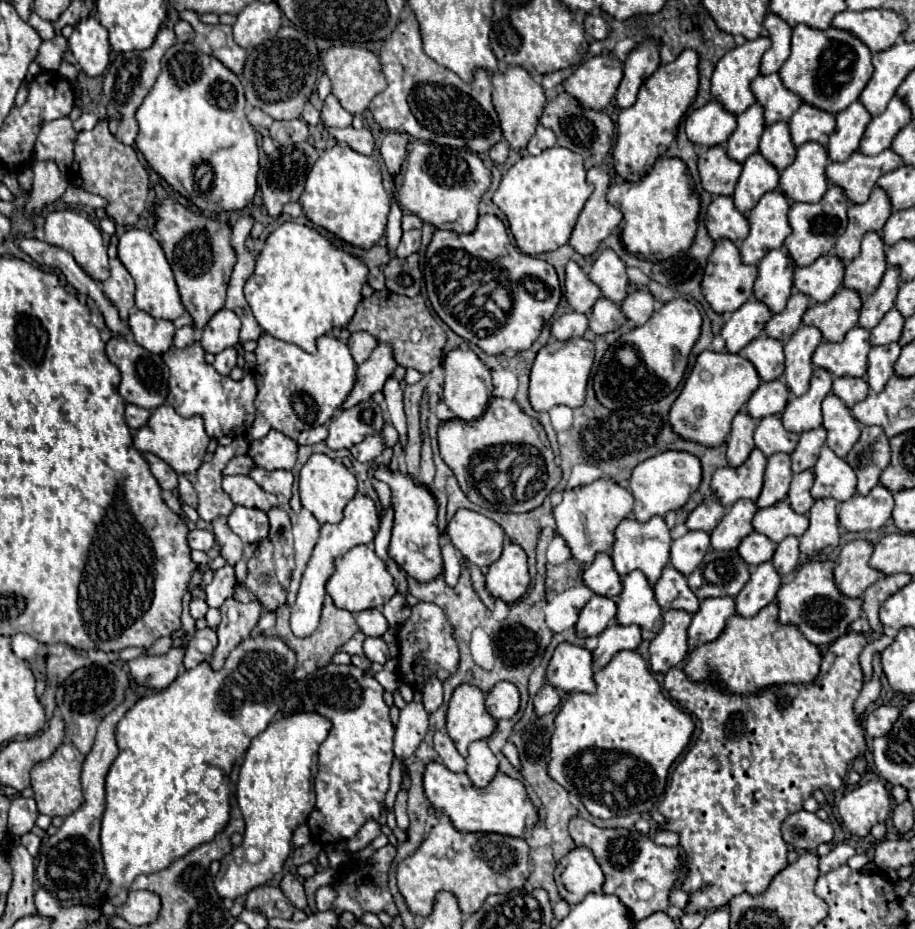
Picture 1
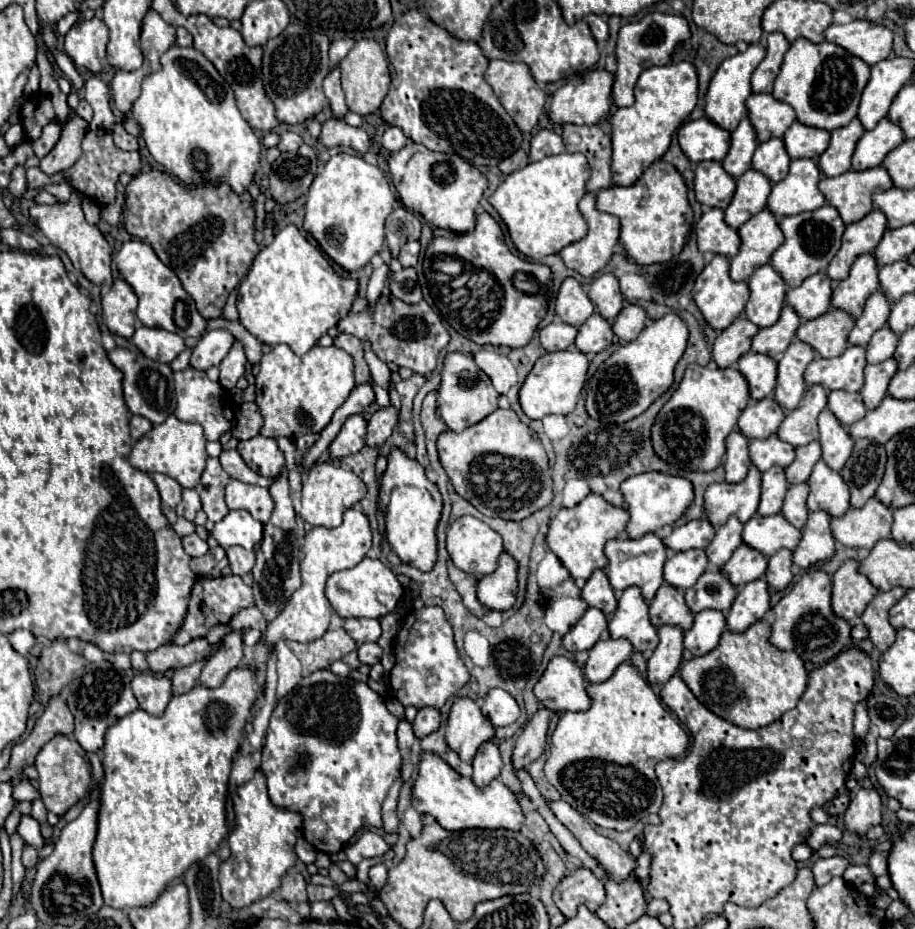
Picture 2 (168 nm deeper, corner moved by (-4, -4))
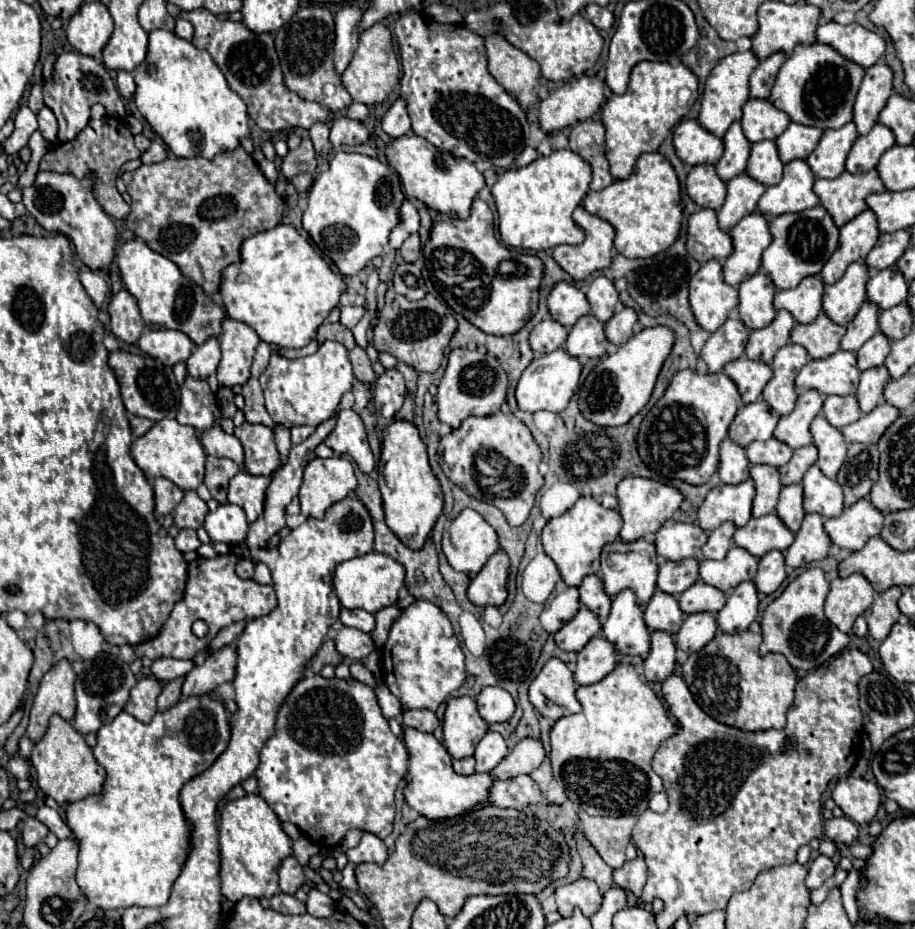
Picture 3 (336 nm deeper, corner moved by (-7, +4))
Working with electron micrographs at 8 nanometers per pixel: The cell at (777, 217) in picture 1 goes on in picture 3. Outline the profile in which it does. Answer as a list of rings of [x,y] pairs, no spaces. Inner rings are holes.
[[[761,212],[747,214],[729,234],[735,250],[723,262],[723,280],[731,286],[739,286],[761,268],[763,250],[771,244],[773,236],[769,220]]]

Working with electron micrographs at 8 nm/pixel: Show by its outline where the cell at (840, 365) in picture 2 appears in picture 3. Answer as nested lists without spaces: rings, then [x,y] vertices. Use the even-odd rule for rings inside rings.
[[[837,350],[835,354],[821,358],[821,360],[809,360],[801,372],[797,374],[797,392],[805,392],[805,390],[819,390],[823,394],[853,394],[859,386],[859,368],[857,368],[857,354],[849,352],[849,350]]]

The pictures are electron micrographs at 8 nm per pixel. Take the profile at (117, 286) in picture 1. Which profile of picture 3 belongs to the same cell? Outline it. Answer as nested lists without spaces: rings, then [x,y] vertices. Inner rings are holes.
[[[121,288],[117,294],[109,300],[109,316],[111,316],[111,330],[117,338],[121,338],[127,344],[135,344],[145,328],[139,306],[133,294],[129,294],[125,288]]]

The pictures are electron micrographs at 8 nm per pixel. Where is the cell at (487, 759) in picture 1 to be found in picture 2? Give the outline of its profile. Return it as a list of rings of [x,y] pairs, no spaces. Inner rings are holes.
[[[484,742],[478,748],[472,766],[474,766],[472,782],[480,788],[488,786],[500,774],[500,768],[502,768],[502,758],[498,752],[498,746],[494,742]]]

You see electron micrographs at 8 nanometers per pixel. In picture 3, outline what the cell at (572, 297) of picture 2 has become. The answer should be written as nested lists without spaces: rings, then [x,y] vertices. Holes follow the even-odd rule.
[[[559,282],[551,290],[547,304],[549,304],[551,316],[567,328],[571,328],[581,316],[591,312],[591,306],[589,306],[585,294],[571,282]]]

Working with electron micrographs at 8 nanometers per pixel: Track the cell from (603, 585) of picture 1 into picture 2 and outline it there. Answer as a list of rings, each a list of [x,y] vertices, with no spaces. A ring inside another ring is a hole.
[[[596,570],[588,578],[580,596],[588,606],[600,608],[606,616],[612,616],[616,612],[616,596],[614,596],[614,590],[608,584],[608,578],[602,570]]]

